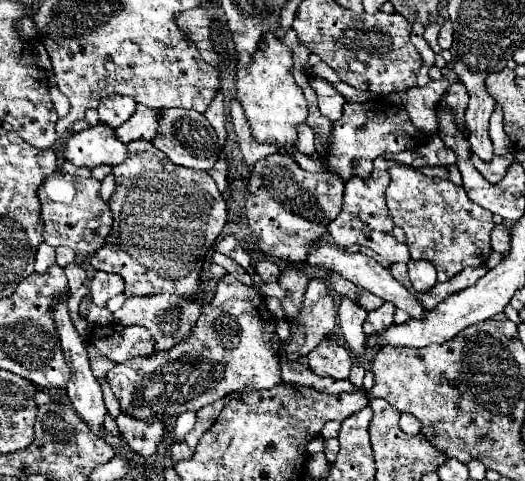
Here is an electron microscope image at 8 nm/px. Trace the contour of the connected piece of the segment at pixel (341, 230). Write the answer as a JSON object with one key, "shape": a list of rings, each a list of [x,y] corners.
{"shape":[[[374,170],[368,180],[362,180],[356,176],[350,178],[344,188],[342,212],[336,216],[336,220],[332,220],[328,224],[328,232],[340,248],[360,244],[360,246],[372,248],[376,254],[380,254],[382,258],[386,258],[390,262],[408,262],[410,254],[408,254],[406,244],[398,242],[392,236],[394,222],[392,222],[392,216],[388,212],[386,200],[384,200],[384,190],[388,188],[388,184],[390,184],[390,174],[386,170]]]}

